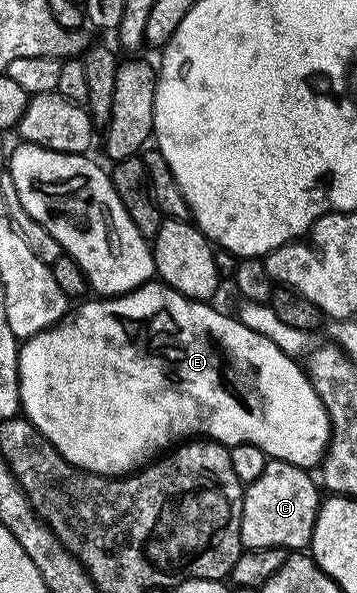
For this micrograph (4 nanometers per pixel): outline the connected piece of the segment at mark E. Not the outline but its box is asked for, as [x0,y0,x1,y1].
[19,281,333,477]

